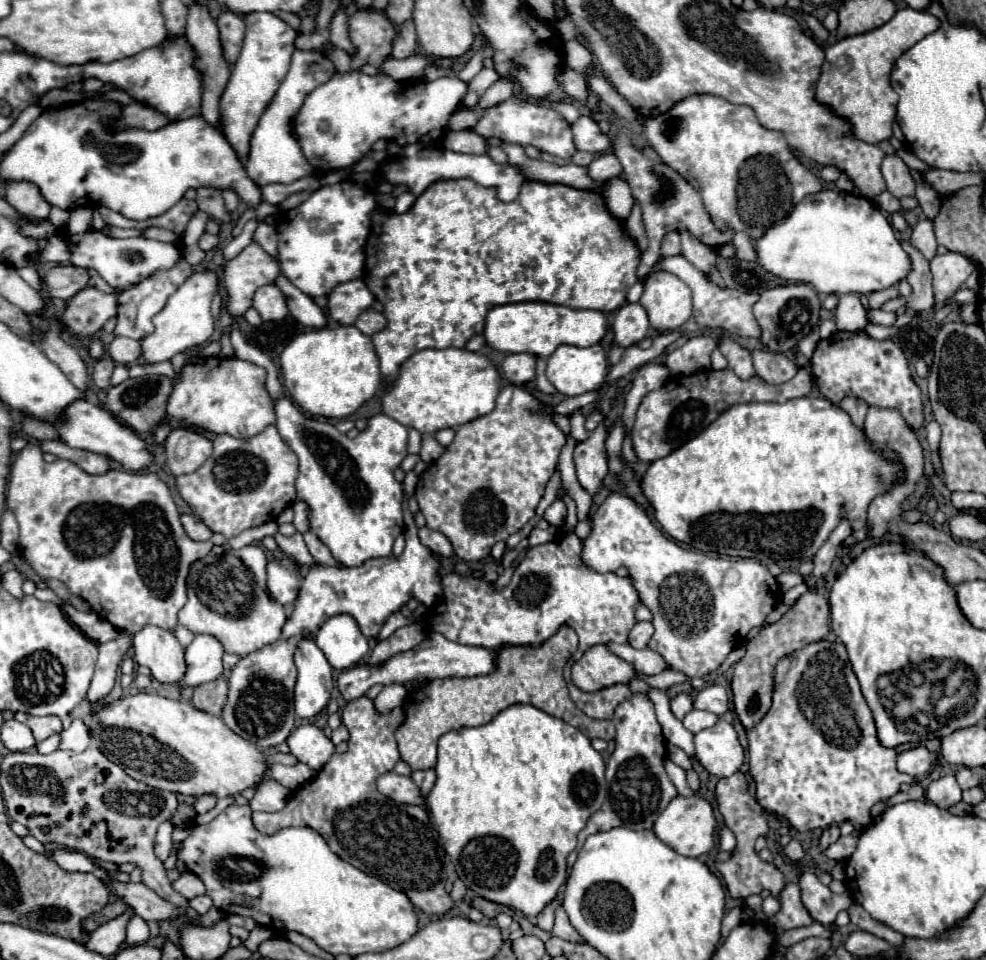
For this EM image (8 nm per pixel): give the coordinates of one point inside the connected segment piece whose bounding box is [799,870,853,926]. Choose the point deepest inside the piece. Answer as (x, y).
(823, 905)

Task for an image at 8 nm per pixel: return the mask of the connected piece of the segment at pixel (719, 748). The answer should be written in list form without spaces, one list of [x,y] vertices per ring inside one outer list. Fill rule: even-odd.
[[[725,720],[695,734],[695,752],[699,764],[717,778],[735,774],[745,760],[745,750],[737,740],[737,732]]]

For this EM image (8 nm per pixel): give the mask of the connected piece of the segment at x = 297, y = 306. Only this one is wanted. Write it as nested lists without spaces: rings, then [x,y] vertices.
[[[277,276],[275,278],[275,286],[283,292],[285,300],[287,300],[287,308],[289,314],[301,322],[303,326],[313,326],[313,328],[323,328],[325,326],[325,314],[323,310],[307,296],[303,294],[299,288],[295,288],[285,276]]]

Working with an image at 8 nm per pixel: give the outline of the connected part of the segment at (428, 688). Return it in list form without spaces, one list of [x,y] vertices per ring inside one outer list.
[[[563,626],[555,636],[545,640],[539,646],[505,646],[497,650],[495,672],[487,676],[475,678],[445,678],[431,680],[421,688],[413,688],[407,692],[403,702],[405,720],[395,730],[395,738],[399,744],[401,760],[405,760],[411,770],[429,770],[437,762],[437,740],[449,730],[457,730],[463,726],[481,726],[493,720],[495,714],[505,710],[511,704],[533,704],[543,712],[565,720],[567,724],[581,728],[587,738],[615,738],[615,724],[611,720],[593,720],[581,712],[571,702],[567,684],[563,680],[563,666],[567,658],[577,650],[577,634],[573,628]]]

